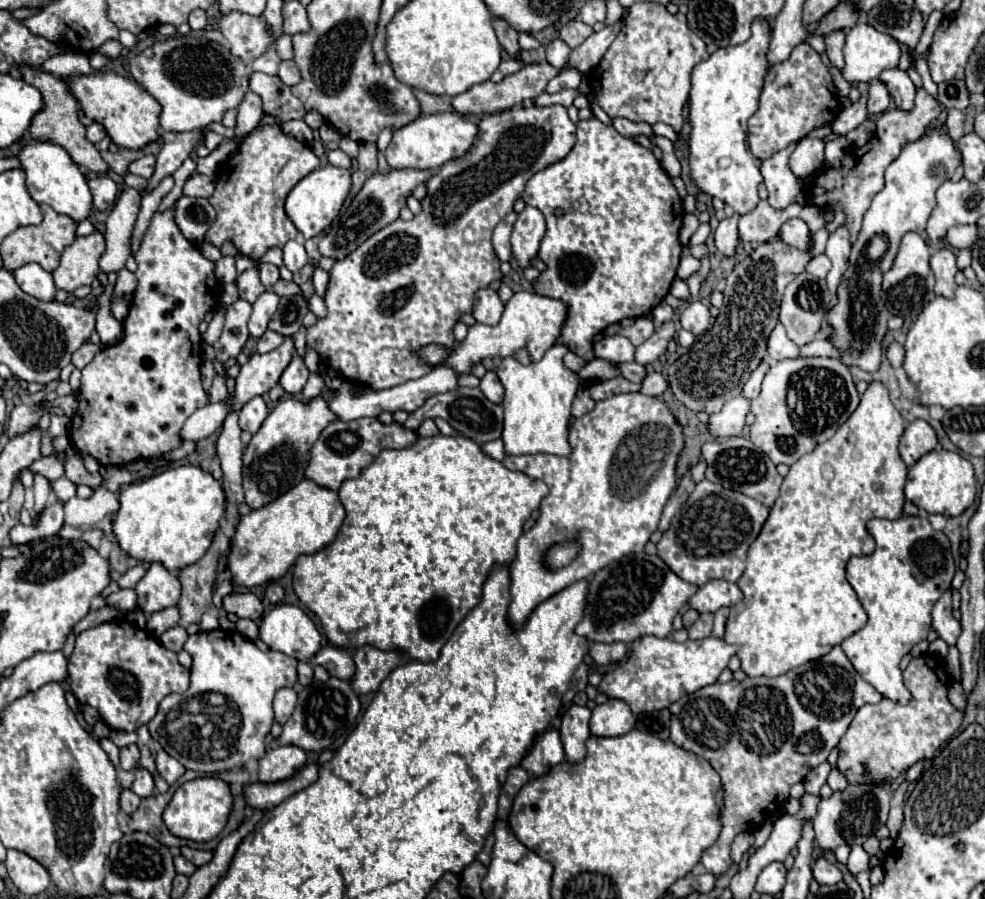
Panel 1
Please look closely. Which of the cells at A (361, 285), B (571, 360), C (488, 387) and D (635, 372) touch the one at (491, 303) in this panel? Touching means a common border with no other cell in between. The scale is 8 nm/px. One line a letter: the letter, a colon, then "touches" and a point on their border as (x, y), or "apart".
A: touches (474, 294)
B: apart
C: apart
D: apart

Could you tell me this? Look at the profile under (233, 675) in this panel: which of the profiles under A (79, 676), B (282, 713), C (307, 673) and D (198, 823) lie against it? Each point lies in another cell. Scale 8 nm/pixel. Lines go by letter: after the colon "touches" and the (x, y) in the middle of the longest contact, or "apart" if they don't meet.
A: touches (170, 694)
B: touches (274, 696)
C: touches (296, 674)
D: touches (207, 775)

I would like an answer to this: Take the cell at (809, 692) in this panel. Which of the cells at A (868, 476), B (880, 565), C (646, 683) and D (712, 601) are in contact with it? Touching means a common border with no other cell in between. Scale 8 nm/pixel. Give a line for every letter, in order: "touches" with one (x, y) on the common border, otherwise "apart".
A: touches (792, 668)
B: touches (858, 672)
C: touches (691, 693)
D: apart

